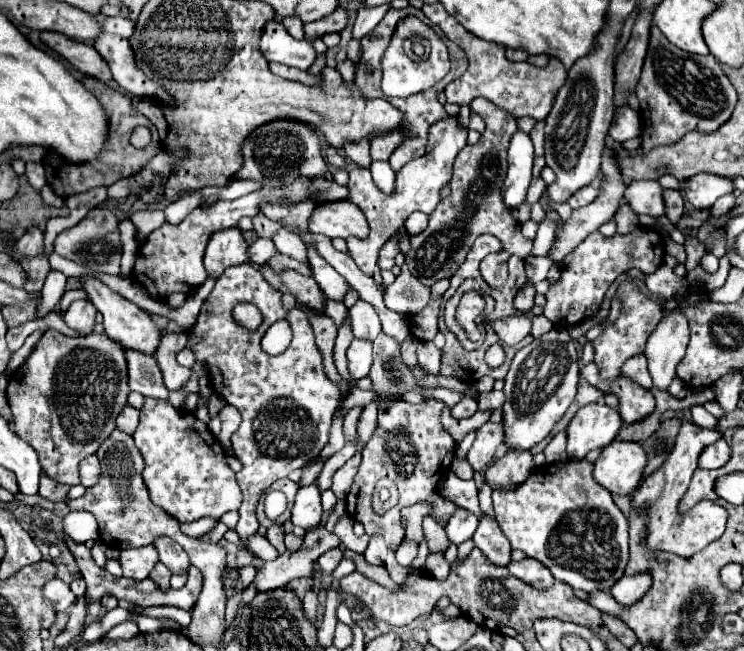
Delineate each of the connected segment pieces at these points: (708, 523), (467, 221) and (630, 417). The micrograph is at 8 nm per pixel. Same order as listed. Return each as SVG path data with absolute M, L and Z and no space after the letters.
M684 420L668 460L660 466L660 470L650 474L642 482L642 486L634 492L632 506L636 506L636 508L648 506L648 510L650 510L646 542L652 550L664 550L664 552L672 552L672 554L688 558L724 534L728 512L720 504L702 500L686 512L680 512L680 508L678 508L682 496L686 494L686 488L690 486L690 478L692 478L694 470L698 468L698 456L702 454L702 448L714 444L720 438L722 438L722 432L718 428L708 430L708 428L700 428L700 426Z
M474 98L470 108L478 112L484 122L486 130L482 132L480 140L472 146L464 146L454 162L454 176L450 184L450 196L444 198L438 208L430 214L428 228L412 236L412 248L406 256L406 264L412 276L416 276L424 286L432 286L442 278L452 278L456 268L462 266L466 254L470 252L474 240L482 234L492 234L500 240L502 252L490 254L482 260L482 276L488 276L488 284L500 288L508 278L506 262L510 256L530 256L532 242L526 240L520 232L520 222L512 218L512 208L502 204L502 180L506 178L506 150L510 144L512 134L518 130L514 116L502 112L496 104L490 104L486 98Z
M594 362L582 366L580 376L594 388L602 390L602 392L612 392L618 396L620 406L618 412L622 416L622 420L626 424L634 424L644 420L646 416L650 416L654 412L654 396L650 390L640 388L638 384L630 382L626 376L620 376L616 380L602 380L598 374L598 366Z

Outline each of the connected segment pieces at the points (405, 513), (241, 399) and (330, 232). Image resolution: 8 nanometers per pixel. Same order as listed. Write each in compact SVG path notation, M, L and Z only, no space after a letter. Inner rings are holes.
M424 502L402 510L402 518L406 520L406 540L412 540L416 544L422 542L422 520L428 512L430 512L430 506Z
M222 276L206 298L198 322L188 334L188 348L196 354L198 362L206 362L212 390L242 414L242 424L232 436L234 456L242 462L236 480L244 494L236 526L244 544L244 550L238 550L238 568L244 564L260 568L264 562L246 546L246 538L258 532L258 500L270 484L286 478L292 470L302 468L312 458L320 456L322 448L328 444L332 416L340 402L340 390L324 372L322 354L314 342L314 332L306 314L296 308L286 314L280 302L280 292L274 290L264 276ZM240 302L250 302L264 314L264 322L258 330L250 332L234 322L232 308ZM282 318L290 322L294 338L286 352L270 356L262 350L260 340L266 330Z
M334 202L318 206L308 226L314 234L324 234L328 238L366 238L368 236L368 222L364 212L354 202Z

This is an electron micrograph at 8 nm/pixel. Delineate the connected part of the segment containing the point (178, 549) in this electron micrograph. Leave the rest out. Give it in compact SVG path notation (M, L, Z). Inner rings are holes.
M162 536L162 538L158 538L154 542L154 546L158 548L160 562L166 564L166 568L170 568L172 574L182 574L182 572L186 572L190 568L190 560L188 560L184 548L178 542Z

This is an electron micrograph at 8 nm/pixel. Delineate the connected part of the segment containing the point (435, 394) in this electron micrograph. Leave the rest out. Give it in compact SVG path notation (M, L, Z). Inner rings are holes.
M436 388L436 390L420 390L424 396L428 396L428 398L438 398L438 400L442 400L446 406L454 406L464 394L456 394L456 392L452 392L452 390L444 390L444 388Z

